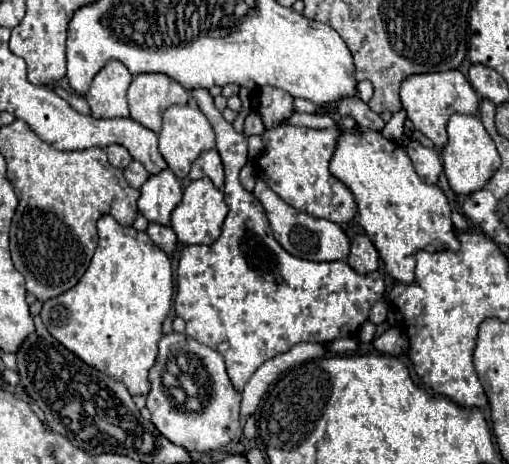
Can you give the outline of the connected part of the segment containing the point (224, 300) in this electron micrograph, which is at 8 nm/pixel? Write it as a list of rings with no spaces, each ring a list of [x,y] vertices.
[[[195,88],[195,90],[191,90],[191,96],[195,98],[199,110],[207,116],[207,120],[211,122],[211,126],[213,126],[213,130],[215,130],[215,134],[217,134],[217,146],[215,146],[215,148],[219,150],[219,156],[221,156],[223,166],[225,166],[225,188],[223,188],[223,192],[225,192],[225,202],[227,202],[227,206],[229,206],[229,214],[227,214],[227,218],[225,218],[225,222],[223,222],[223,226],[221,226],[221,236],[217,238],[217,242],[213,242],[211,246],[185,246],[185,248],[183,248],[181,258],[179,258],[179,268],[177,268],[177,296],[175,296],[173,306],[175,306],[177,316],[181,316],[181,318],[185,320],[185,324],[187,324],[185,334],[187,334],[189,338],[195,338],[197,342],[201,342],[201,344],[205,344],[205,346],[211,346],[211,348],[217,350],[223,358],[227,358],[227,374],[229,374],[229,378],[231,378],[231,384],[235,386],[235,390],[241,392],[243,386],[247,384],[247,380],[251,378],[251,374],[253,374],[265,360],[269,360],[269,358],[273,358],[273,356],[277,356],[277,354],[281,354],[281,352],[287,352],[289,346],[295,346],[295,344],[299,344],[299,342],[329,344],[331,340],[335,340],[335,338],[345,338],[345,336],[347,336],[347,338],[355,338],[355,336],[359,334],[359,326],[369,318],[371,306],[373,306],[377,300],[383,298],[383,294],[385,294],[385,280],[383,280],[383,276],[381,276],[379,272],[357,274],[345,260],[335,260],[335,262],[311,262],[311,260],[297,258],[297,256],[289,254],[287,250],[283,250],[283,246],[279,246],[279,242],[277,242],[277,240],[273,238],[273,234],[271,234],[271,226],[269,226],[269,220],[267,220],[267,216],[265,216],[263,206],[261,206],[259,200],[257,200],[251,192],[247,192],[247,190],[241,186],[241,182],[239,182],[239,172],[241,172],[241,168],[243,168],[245,162],[247,162],[247,138],[245,138],[243,134],[235,132],[235,128],[233,128],[231,124],[227,124],[227,120],[223,118],[223,114],[215,108],[213,96],[209,94],[207,88]]]

